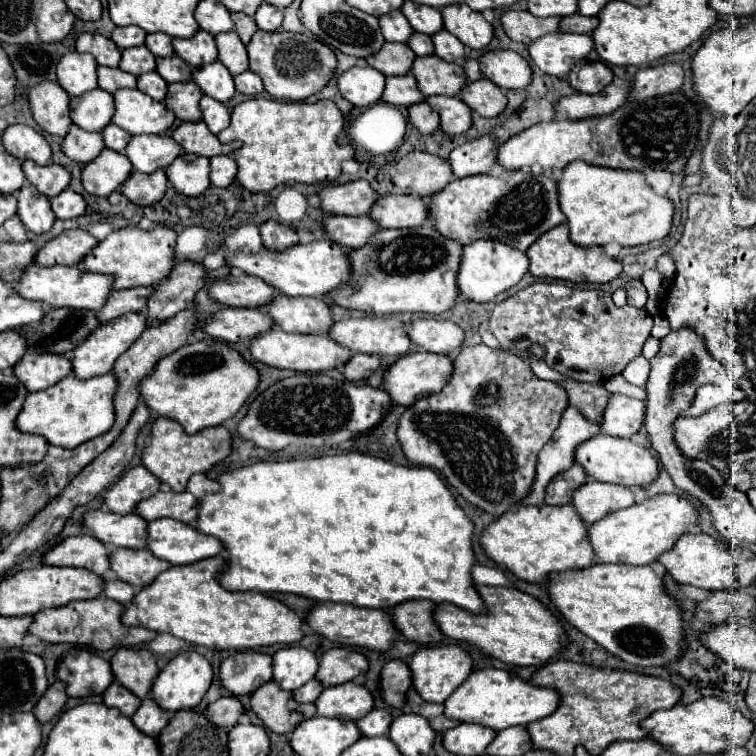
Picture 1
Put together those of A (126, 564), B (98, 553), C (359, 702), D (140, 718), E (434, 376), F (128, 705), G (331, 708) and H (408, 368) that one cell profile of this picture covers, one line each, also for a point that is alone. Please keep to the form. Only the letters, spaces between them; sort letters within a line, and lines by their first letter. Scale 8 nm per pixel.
A
B
C G
D
E H
F

